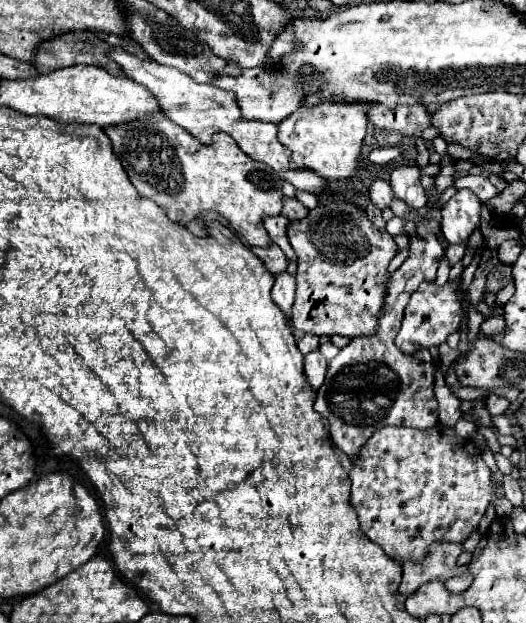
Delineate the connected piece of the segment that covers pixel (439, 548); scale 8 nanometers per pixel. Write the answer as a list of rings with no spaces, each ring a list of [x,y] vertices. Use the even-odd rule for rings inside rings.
[[[432,544],[428,556],[416,564],[402,564],[402,584],[400,592],[410,596],[422,584],[434,578],[452,578],[468,572],[468,566],[458,566],[458,556],[462,554],[462,544]]]

